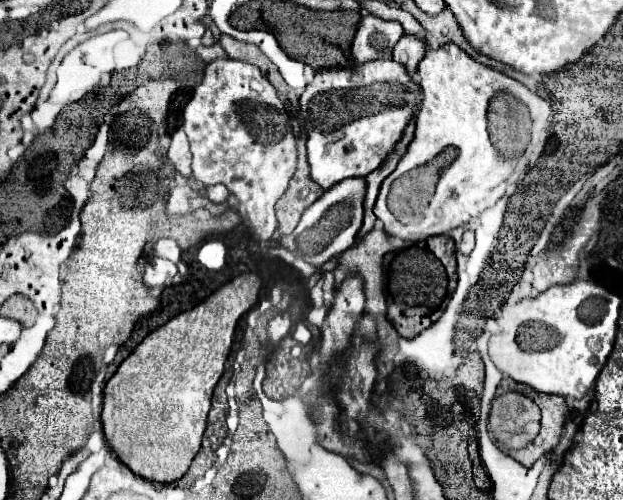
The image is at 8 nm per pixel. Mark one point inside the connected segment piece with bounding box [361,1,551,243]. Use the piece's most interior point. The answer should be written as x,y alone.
456,89

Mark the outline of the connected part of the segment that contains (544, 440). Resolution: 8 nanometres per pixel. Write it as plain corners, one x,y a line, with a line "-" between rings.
505,377
501,387
503,391
519,391
527,397
531,397
539,409
541,409
541,431
535,437
535,441
521,449
521,451
507,451
515,461
519,461
525,467
531,467
539,457
543,457
545,453
553,451
561,439
563,433
563,423
565,423
565,413
569,413
567,403
561,395
547,395
547,393
539,393
527,385
515,383
513,379

